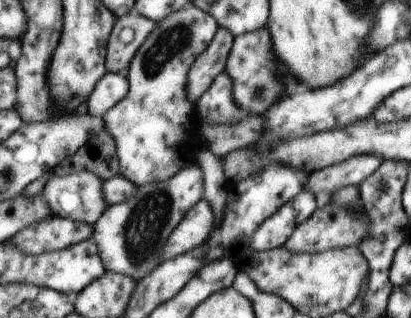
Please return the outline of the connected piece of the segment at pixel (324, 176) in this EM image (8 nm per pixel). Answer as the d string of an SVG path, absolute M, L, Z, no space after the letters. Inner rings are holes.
M368 153L352 156L340 164L310 172L303 189L316 197L316 204L321 208L329 203L333 192L349 186L360 186L380 165L381 161Z

